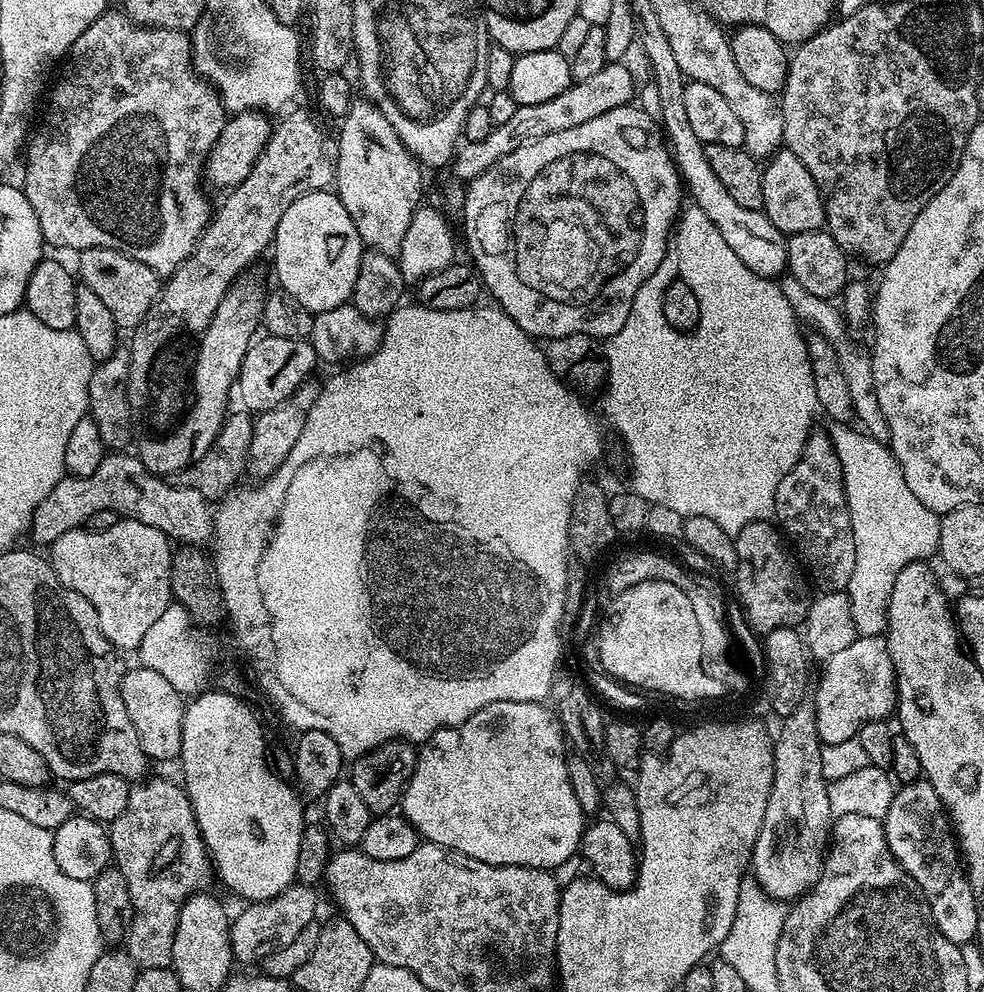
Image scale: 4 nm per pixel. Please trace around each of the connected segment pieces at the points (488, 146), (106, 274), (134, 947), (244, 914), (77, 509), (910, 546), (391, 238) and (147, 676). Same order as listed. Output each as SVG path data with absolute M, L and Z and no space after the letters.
M609 62L598 74L586 78L586 82L573 82L562 94L550 98L550 102L522 104L517 106L514 114L502 126L492 127L490 134L478 142L464 142L457 147L450 168L453 168L455 179L461 182L477 180L482 173L490 170L506 154L514 154L522 146L534 142L538 138L546 138L546 134L558 134L558 130L571 130L574 126L582 126L582 122L590 122L590 118L598 118L598 114L606 114L623 109L633 103L637 95L636 80L624 62Z
M85 248L79 253L80 272L78 271L79 283L90 286L94 294L110 310L117 329L134 330L146 318L150 306L160 295L162 287L161 277L157 276L150 266L122 254L118 250L109 248Z
M152 779L131 785L126 810L110 825L114 864L122 870L130 886L130 902L134 902L126 951L137 969L171 965L179 911L192 895L203 893L214 880L212 858L200 836L188 793L177 781Z
M293 882L289 888L282 890L282 894L278 894L274 898L252 902L244 906L244 909L242 909L237 916L235 914L234 919L231 921L233 957L235 957L239 963L241 960L244 964L259 965L270 954L274 954L278 950L290 946L290 942L294 942L298 938L298 934L302 934L302 930L306 930L306 926L317 919L316 891L317 889L315 887Z
M128 454L105 455L102 466L89 476L65 475L61 478L32 515L30 537L33 542L50 546L62 538L62 534L85 527L90 514L98 514L98 510L114 510L125 520L154 526L169 541L184 546L207 545L207 540L209 543L214 536L214 512L209 500L198 490L183 488L150 474L150 470L142 466L139 455L124 455Z
M836 430L831 433L832 445L836 448L836 453L840 459L840 465L844 471L844 489L846 490L846 498L848 506L852 510L852 529L854 530L854 554L856 561L854 562L854 574L850 574L850 582L846 589L850 604L850 616L853 618L856 627L856 635L868 636L878 635L887 629L888 626L888 603L890 602L890 594L894 590L894 578L898 578L898 574L902 574L902 570L906 566L917 562L927 561L928 555L935 553L940 547L940 516L932 512L926 506L922 506L922 502L918 502L917 496L910 491L910 486L906 486L906 478L902 474L902 466L896 460L896 455L892 452L891 447L883 439L875 440L872 436L867 436L864 432L844 432L848 430Z
M367 99L353 102L339 124L340 145L334 148L334 191L342 206L346 206L346 214L350 214L360 241L371 251L399 257L410 218L414 218L422 204L421 165L402 138L398 138L394 126Z
M136 666L136 669L129 669L125 673L120 683L120 690L128 716L132 720L142 750L148 755L149 761L175 761L180 755L182 746L181 722L184 720L186 707L183 695L170 685L162 674L143 666Z

